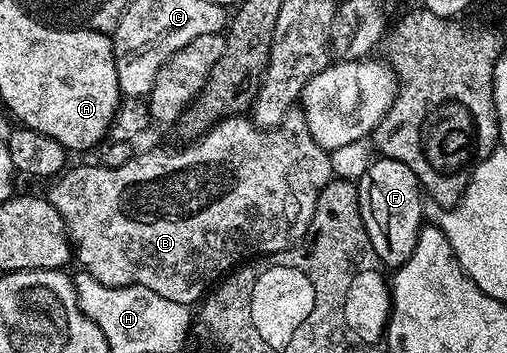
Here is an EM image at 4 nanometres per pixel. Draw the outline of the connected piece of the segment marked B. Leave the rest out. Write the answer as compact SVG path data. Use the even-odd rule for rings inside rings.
M294 108L287 112L287 116L281 121L279 126L269 129L262 128L256 122L245 116L235 118L222 118L217 125L212 126L202 138L190 141L185 144L182 150L149 150L146 154L141 152L134 153L131 160L127 160L127 164L119 164L119 168L107 168L104 164L96 164L97 166L77 166L66 169L52 183L53 186L47 191L49 202L55 208L55 212L59 212L59 216L63 220L66 232L69 233L72 253L75 255L75 262L81 265L80 269L86 274L95 276L95 280L99 280L105 286L142 286L143 288L151 288L151 292L159 292L159 296L163 296L167 300L175 300L176 302L184 302L186 304L197 304L202 301L210 293L214 284L220 283L238 264L244 263L246 260L256 259L258 256L266 254L278 254L289 249L290 246L302 241L305 234L309 231L311 220L315 216L315 204L319 200L319 192L323 192L323 188L328 182L334 181L333 169L331 168L331 160L329 159L329 151L324 150L319 144L315 144L315 140L311 136L311 132L307 128L307 120L301 109ZM229 152L237 152L241 154L241 162L245 164L253 164L259 166L259 182L261 182L261 190L259 194L247 196L253 198L253 202L221 202L213 208L209 208L207 212L203 212L197 218L185 220L185 222L171 222L171 206L177 206L177 198L159 198L159 176L163 174L171 174L177 168L185 168L191 164L199 164L199 162L209 162L209 160L219 160L225 158Z

